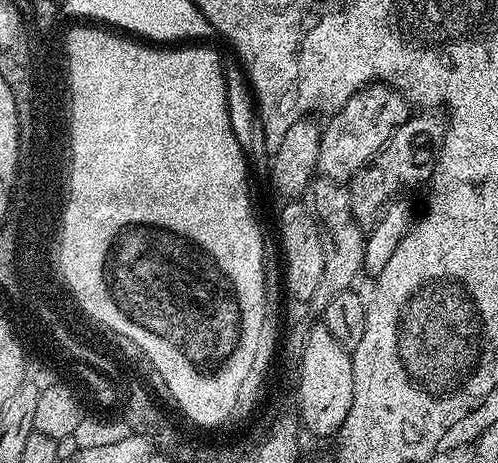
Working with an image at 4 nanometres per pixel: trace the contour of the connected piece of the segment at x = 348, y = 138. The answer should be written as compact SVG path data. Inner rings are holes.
M373 83L354 92L330 117L321 131L321 146L317 150L317 172L320 177L350 181L357 170L366 166L385 146L388 138L409 119L407 99L390 84Z

